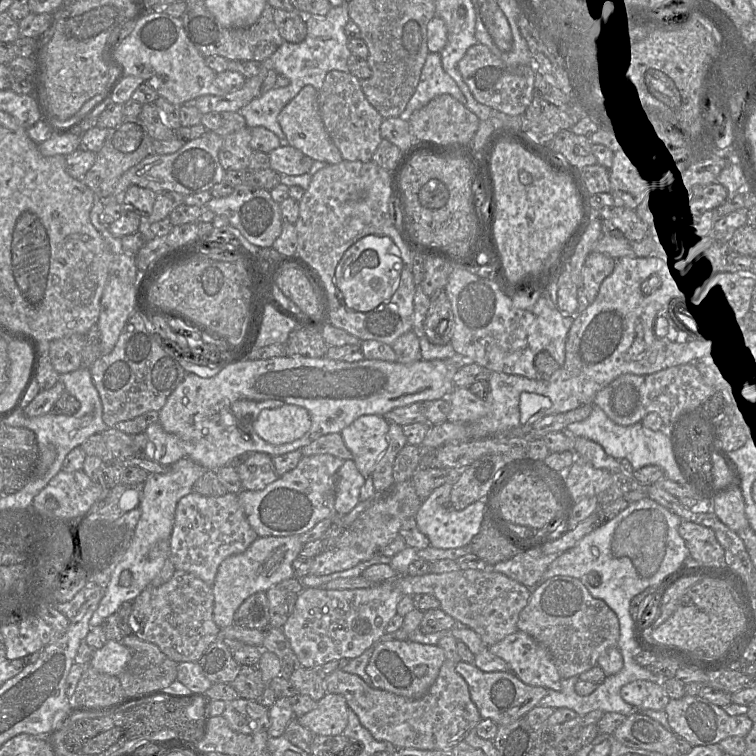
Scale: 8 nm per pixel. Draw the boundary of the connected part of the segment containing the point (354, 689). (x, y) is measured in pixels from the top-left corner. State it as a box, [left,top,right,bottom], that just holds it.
[324,660,482,750]

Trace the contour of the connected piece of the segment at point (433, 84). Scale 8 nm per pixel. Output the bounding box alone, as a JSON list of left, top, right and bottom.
[405,52,466,118]

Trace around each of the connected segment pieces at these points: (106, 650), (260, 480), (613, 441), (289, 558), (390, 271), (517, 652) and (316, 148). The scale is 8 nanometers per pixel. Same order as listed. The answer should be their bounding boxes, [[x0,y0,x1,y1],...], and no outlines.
[[89,640,131,676],[236,452,279,490],[563,406,685,483],[212,536,302,628],[334,235,402,312],[488,631,561,691],[277,85,343,165]]

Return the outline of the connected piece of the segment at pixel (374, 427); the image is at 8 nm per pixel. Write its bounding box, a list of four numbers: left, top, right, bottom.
[340,415,389,476]

